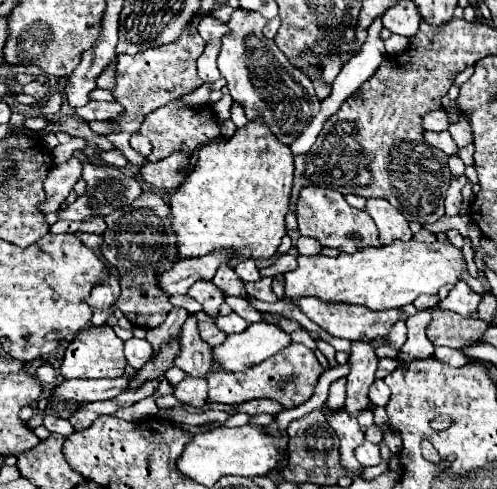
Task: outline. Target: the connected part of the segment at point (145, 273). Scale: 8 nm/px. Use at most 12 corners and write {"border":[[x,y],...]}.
{"border":[[142,192],[104,222],[116,308],[138,328],[172,310],[156,276],[176,262],[168,204]]}

